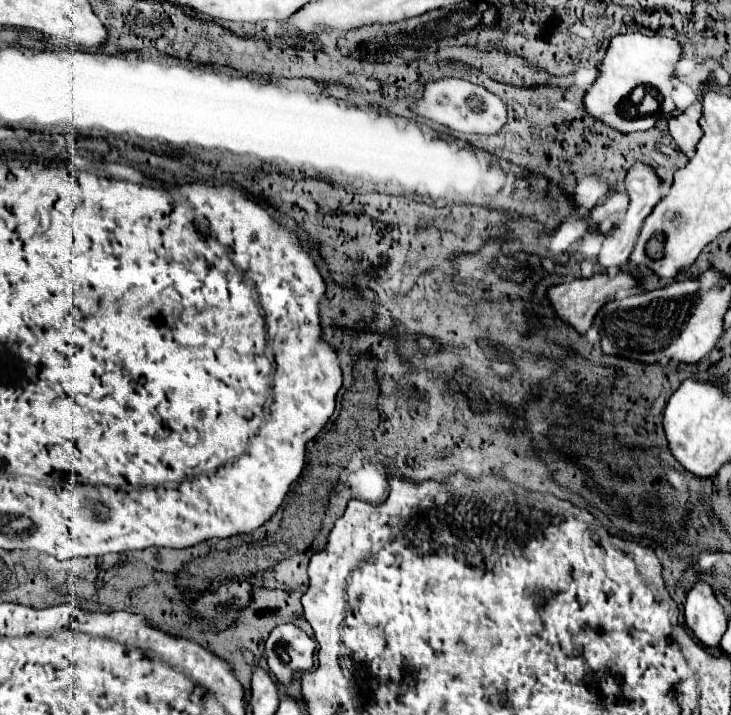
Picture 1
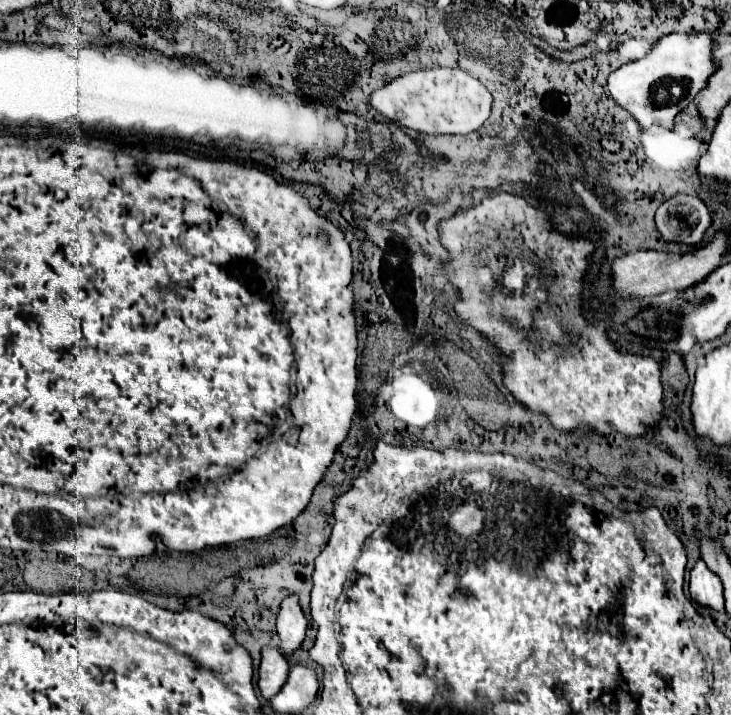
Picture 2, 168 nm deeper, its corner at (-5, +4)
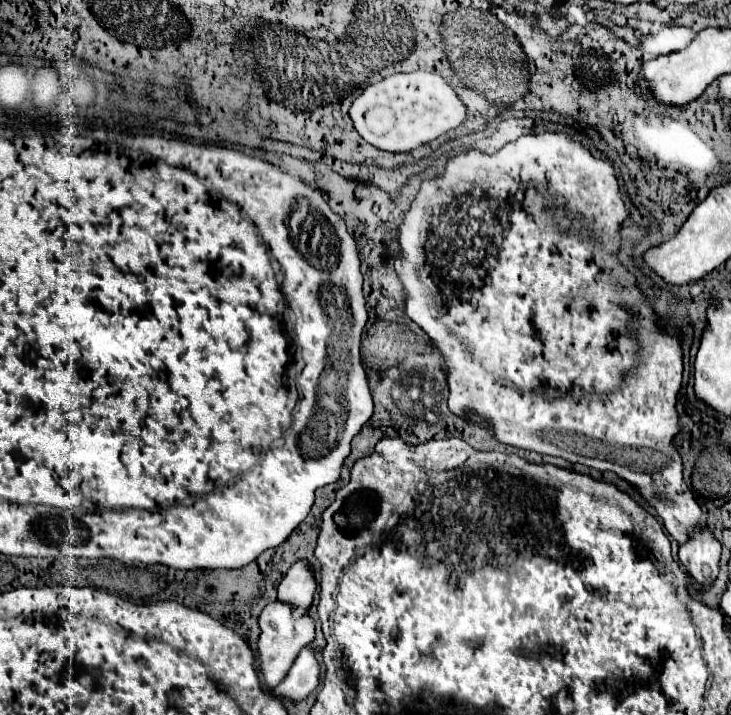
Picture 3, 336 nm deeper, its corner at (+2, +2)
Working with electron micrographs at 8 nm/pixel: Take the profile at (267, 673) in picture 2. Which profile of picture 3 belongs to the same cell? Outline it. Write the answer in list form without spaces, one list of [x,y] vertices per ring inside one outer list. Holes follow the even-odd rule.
[[[273,601],[269,603],[259,617],[259,627],[261,627],[261,637],[259,637],[259,661],[261,661],[261,675],[267,687],[275,687],[281,683],[289,667],[293,665],[297,653],[309,645],[315,639],[315,623],[313,619],[303,613],[299,619],[293,617],[293,607],[289,603]]]

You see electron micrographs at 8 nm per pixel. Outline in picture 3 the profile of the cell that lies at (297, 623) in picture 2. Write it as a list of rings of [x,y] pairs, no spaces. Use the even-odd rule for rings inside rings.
[[[301,559],[283,577],[279,585],[279,601],[291,603],[295,615],[301,617],[301,613],[305,613],[313,601],[315,587],[317,583],[311,571],[311,563],[307,559]]]

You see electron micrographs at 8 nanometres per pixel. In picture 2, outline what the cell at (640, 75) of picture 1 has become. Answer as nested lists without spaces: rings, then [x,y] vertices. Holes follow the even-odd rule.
[[[670,33],[660,37],[652,49],[638,61],[632,61],[620,69],[616,69],[614,73],[610,73],[606,89],[610,93],[610,99],[616,101],[616,105],[620,105],[622,109],[626,109],[628,113],[634,115],[634,119],[638,121],[640,129],[650,129],[654,123],[662,125],[662,127],[670,127],[674,117],[694,101],[694,97],[698,95],[698,91],[704,87],[704,83],[708,81],[710,73],[714,71],[712,59],[712,37],[708,33]]]

